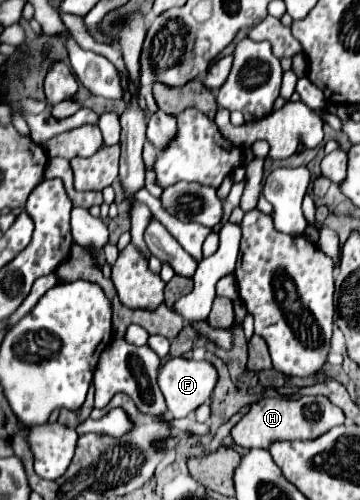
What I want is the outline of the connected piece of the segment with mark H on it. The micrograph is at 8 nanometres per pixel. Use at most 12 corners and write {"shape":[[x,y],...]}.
{"shape":[[322,395],[262,397],[232,427],[242,449],[314,439],[344,423]]}

